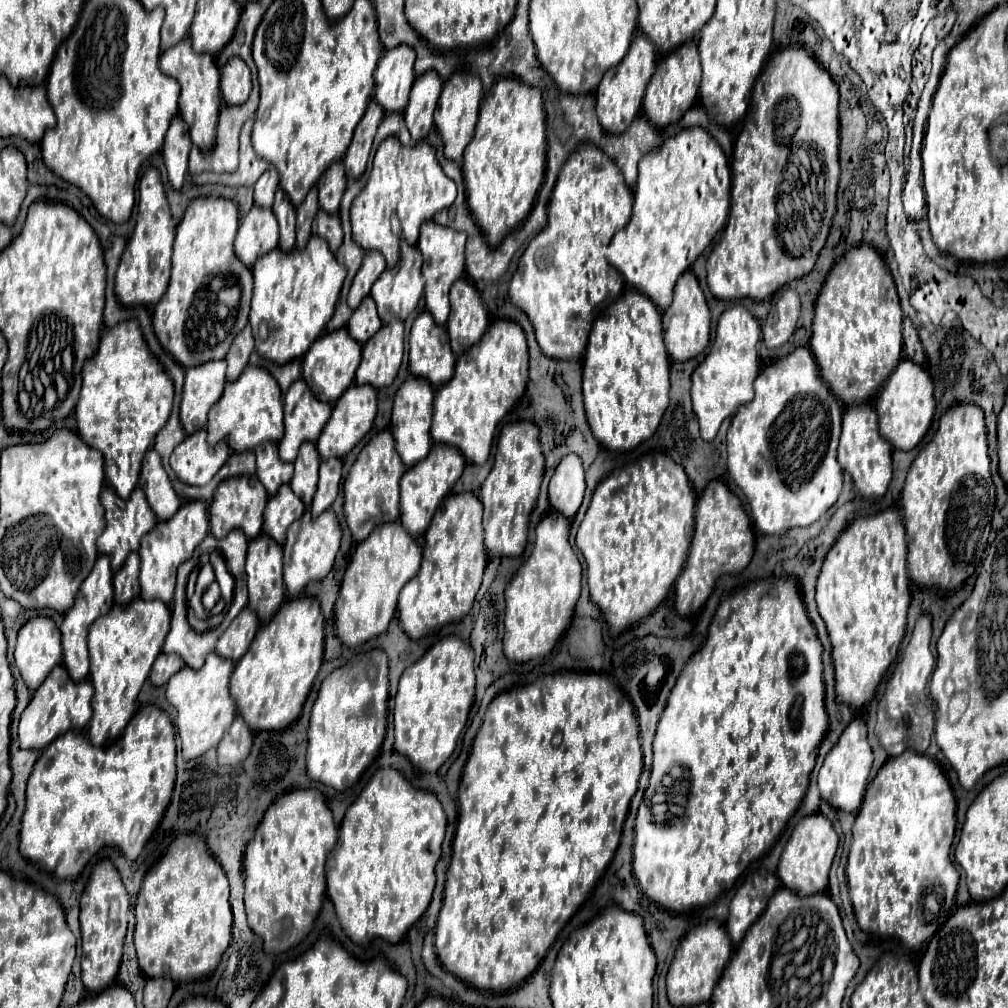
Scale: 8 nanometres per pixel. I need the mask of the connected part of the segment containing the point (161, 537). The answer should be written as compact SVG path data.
M188 501L166 523L158 523L140 543L140 589L142 597L170 603L176 587L176 571L182 561L192 557L194 549L208 535L208 505L204 501Z

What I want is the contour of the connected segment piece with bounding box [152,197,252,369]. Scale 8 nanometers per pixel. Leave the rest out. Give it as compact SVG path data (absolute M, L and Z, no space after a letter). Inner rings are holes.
M200 197L194 199L186 213L184 219L180 221L178 229L176 229L176 239L174 239L174 255L172 255L172 277L170 277L170 285L168 291L164 293L164 297L160 299L160 303L154 309L152 315L152 327L154 333L160 341L160 345L174 357L176 363L180 363L184 369L196 367L196 365L204 365L208 361L216 361L216 359L224 359L228 353L228 347L232 343L232 339L246 327L248 323L248 311L250 311L250 299L252 299L252 273L250 269L246 269L236 253L234 253L234 239L236 239L236 231L238 231L238 205L230 199L214 199L214 197ZM224 269L242 269L242 281L240 281L240 289L242 289L242 299L240 299L240 313L234 321L234 327L224 335L226 339L218 339L216 343L210 343L210 339L198 339L200 333L190 331L186 321L188 321L188 311L192 307L194 295L204 289L212 277L222 275L226 277Z

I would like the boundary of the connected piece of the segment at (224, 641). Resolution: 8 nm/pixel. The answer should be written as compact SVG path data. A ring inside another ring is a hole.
M244 609L232 623L230 627L222 633L222 637L218 639L216 645L216 653L222 659L230 659L230 661L238 661L246 651L248 645L252 643L252 637L256 635L260 621L256 617L256 613L252 613L252 609Z

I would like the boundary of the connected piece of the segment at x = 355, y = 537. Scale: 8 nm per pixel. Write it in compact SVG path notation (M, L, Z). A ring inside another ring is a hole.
M380 431L370 443L360 451L354 461L346 481L344 481L344 515L346 525L352 533L352 541L364 541L376 525L392 523L398 519L398 495L400 495L400 477L404 473L404 463L396 453L396 445L392 441L392 433Z

